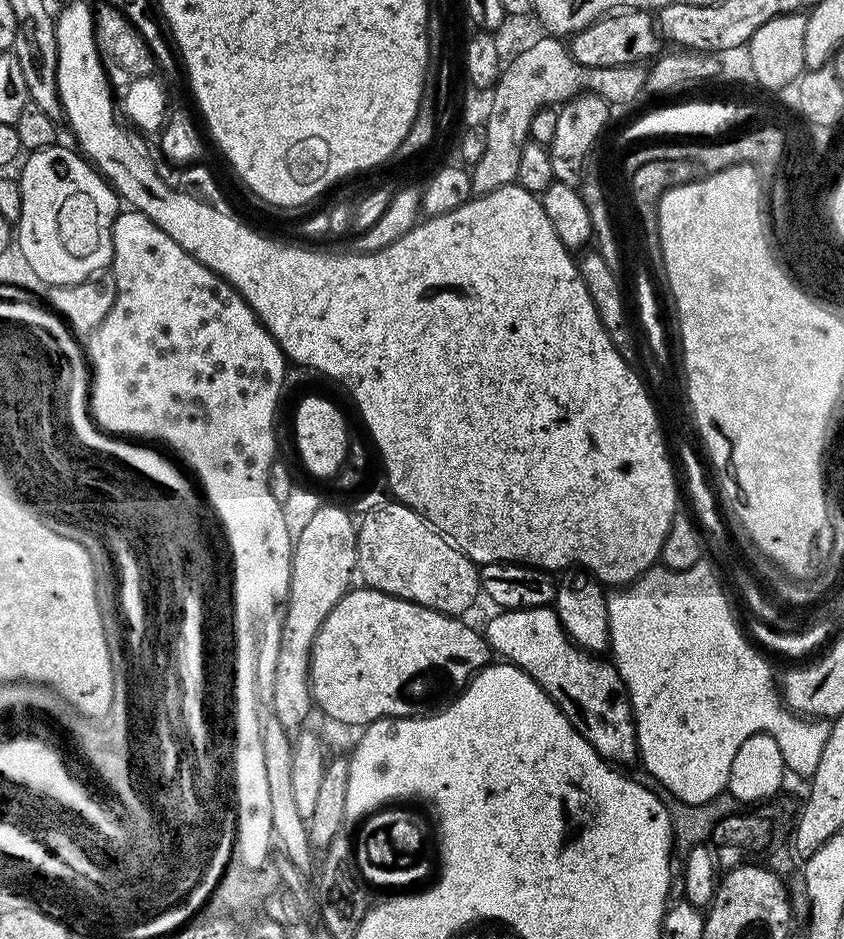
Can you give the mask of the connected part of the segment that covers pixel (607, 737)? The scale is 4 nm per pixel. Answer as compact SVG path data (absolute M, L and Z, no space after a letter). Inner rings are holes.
M555 607L502 610L482 631L489 649L534 678L599 756L616 766L637 759L632 704L615 664L581 648L565 632Z

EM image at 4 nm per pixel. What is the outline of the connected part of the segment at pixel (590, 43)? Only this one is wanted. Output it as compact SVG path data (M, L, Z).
M624 10L619 14L605 14L581 32L570 38L570 51L573 58L587 68L605 68L623 64L643 65L644 60L651 61L661 51L661 37L657 25L647 11Z

